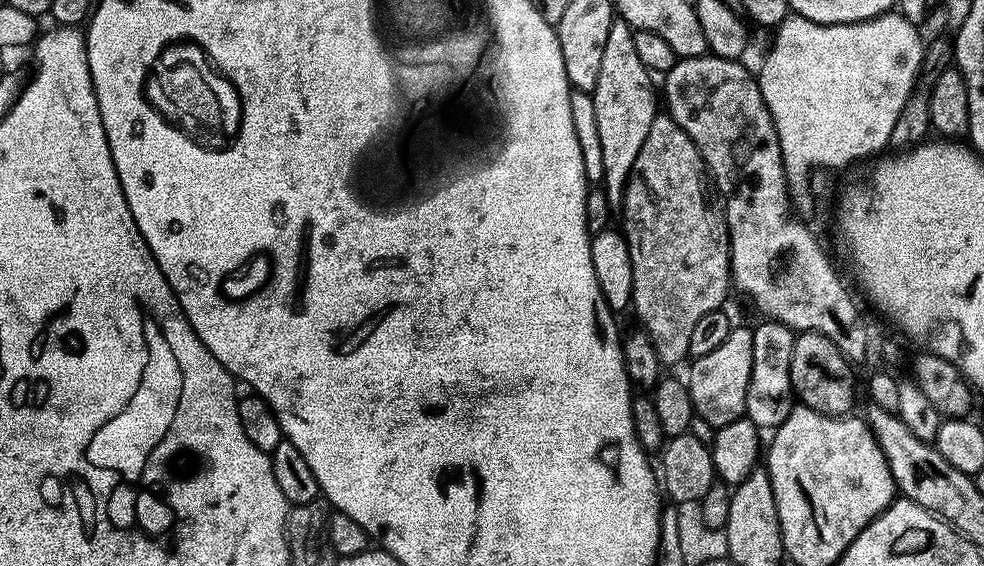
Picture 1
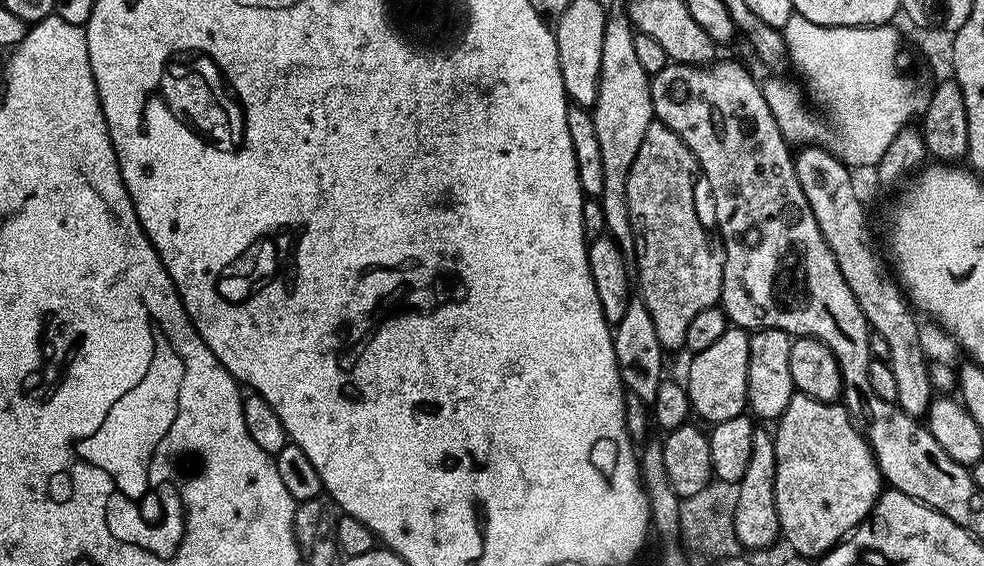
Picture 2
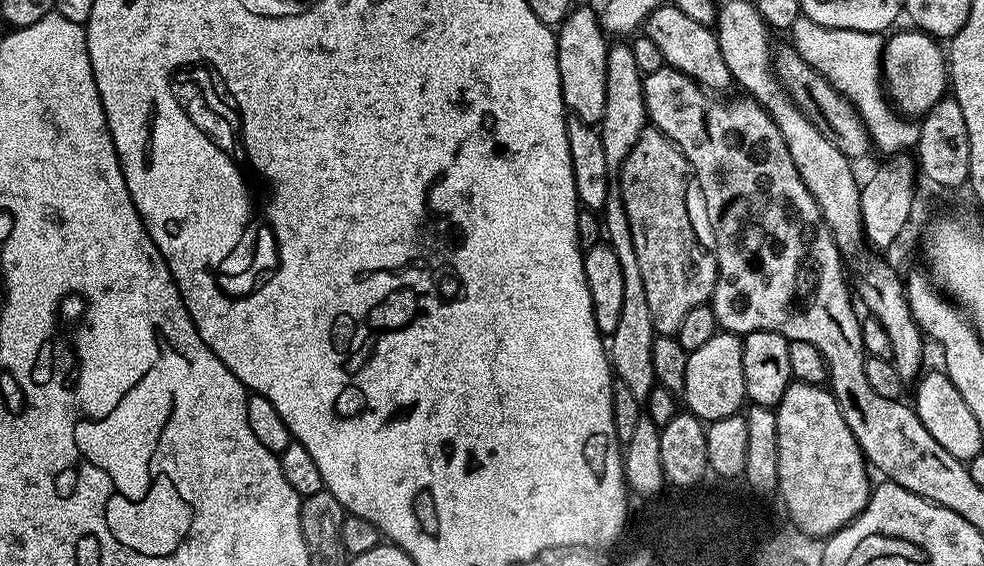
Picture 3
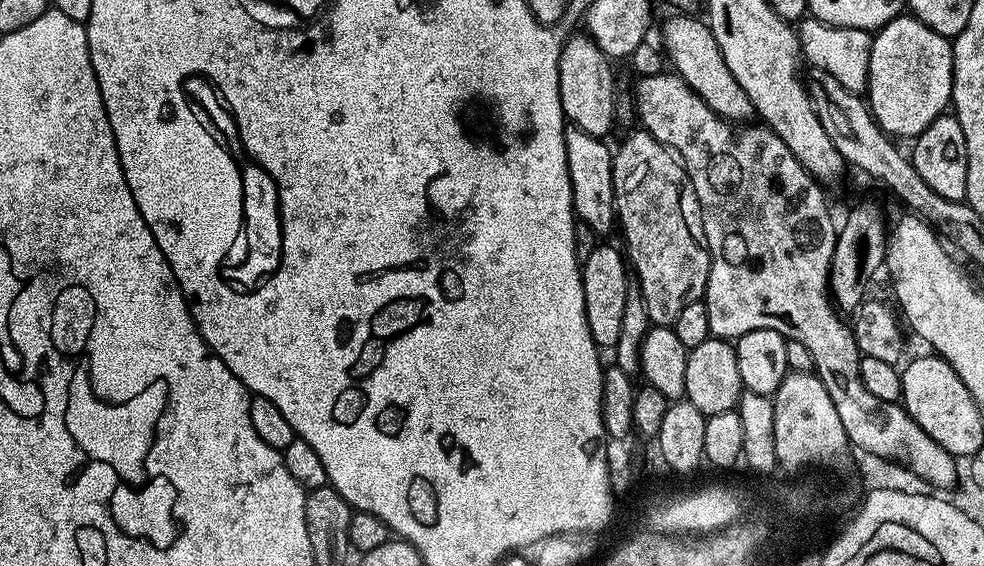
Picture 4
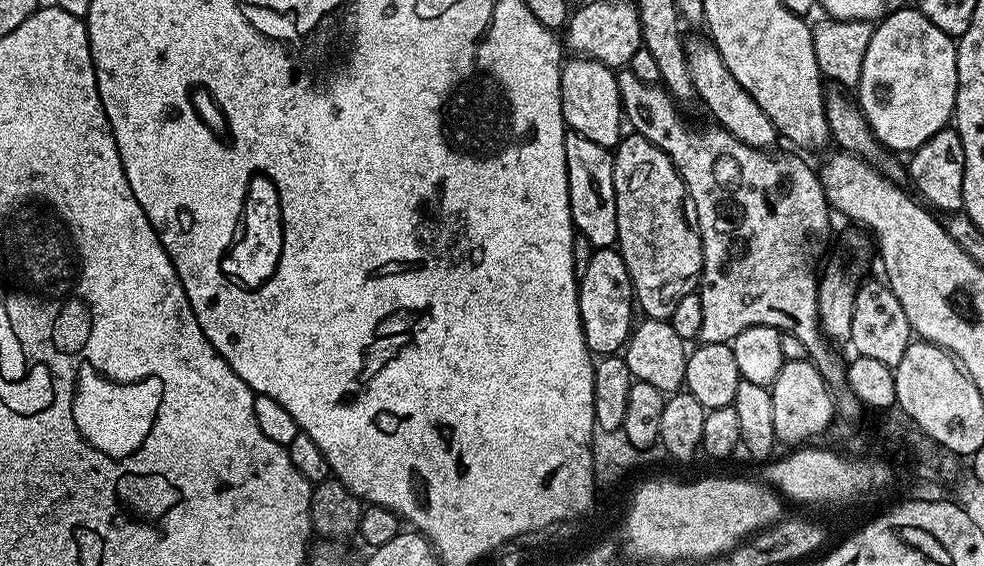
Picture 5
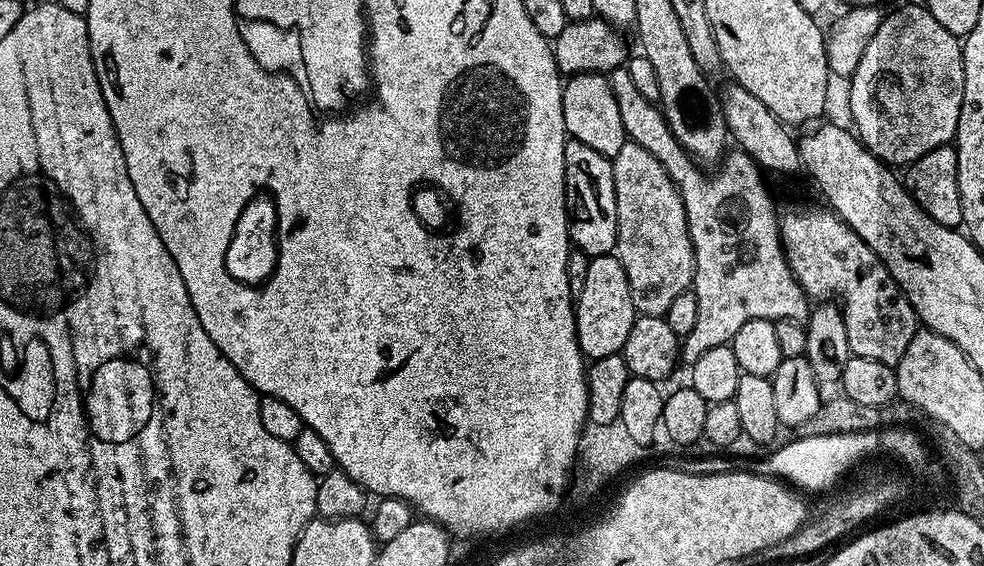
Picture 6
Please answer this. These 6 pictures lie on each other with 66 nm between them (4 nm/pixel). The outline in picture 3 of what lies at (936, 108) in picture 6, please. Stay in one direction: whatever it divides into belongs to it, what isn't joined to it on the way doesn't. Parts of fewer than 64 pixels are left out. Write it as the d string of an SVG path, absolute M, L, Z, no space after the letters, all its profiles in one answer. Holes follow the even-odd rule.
M893 31L887 37L883 51L882 84L886 89L887 99L894 105L897 113L908 118L920 118L944 99L950 81L945 49L939 48L936 45L939 43L928 33L911 31Z

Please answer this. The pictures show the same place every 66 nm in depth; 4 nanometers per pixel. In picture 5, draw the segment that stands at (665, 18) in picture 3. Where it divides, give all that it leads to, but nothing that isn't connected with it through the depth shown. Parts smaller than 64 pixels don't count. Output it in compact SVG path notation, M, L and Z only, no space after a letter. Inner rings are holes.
M685 39L684 53L686 54L686 62L690 66L690 76L694 82L694 88L702 105L708 107L708 112L713 116L715 123L719 127L724 128L734 138L738 138L746 146L751 148L771 149L778 140L778 133L770 122L770 118L766 118L766 114L758 106L758 102L754 102L754 98L750 98L750 94L746 94L746 90L738 82L738 78L734 78L734 74L730 74L730 70L726 66L726 62L722 62L722 54L716 49L711 39L704 40Z

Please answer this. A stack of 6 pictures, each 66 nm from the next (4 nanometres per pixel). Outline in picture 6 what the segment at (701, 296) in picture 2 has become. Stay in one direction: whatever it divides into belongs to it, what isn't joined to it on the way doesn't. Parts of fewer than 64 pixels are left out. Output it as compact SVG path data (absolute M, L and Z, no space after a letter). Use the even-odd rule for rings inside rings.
M625 142L622 150L611 157L614 170L614 194L618 206L615 256L626 270L630 282L630 298L642 316L664 317L670 302L692 287L696 259L690 230L686 222L686 206L670 174L662 170L662 162L642 150L642 146Z

